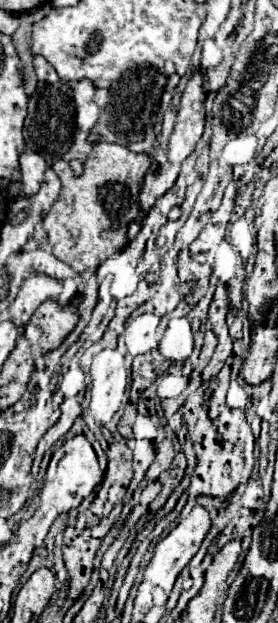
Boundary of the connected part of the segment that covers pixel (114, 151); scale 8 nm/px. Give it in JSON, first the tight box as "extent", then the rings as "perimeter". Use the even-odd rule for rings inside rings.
{"extent":[44,143,150,273],"perimeter":[[[96,143],[84,163],[82,175],[76,177],[64,161],[56,161],[52,169],[62,181],[62,191],[58,199],[60,205],[52,205],[44,217],[44,229],[50,243],[54,243],[54,255],[78,273],[84,273],[90,267],[98,267],[100,261],[126,243],[128,225],[140,211],[138,193],[150,169],[150,157],[146,153],[132,153],[116,143]]]}

